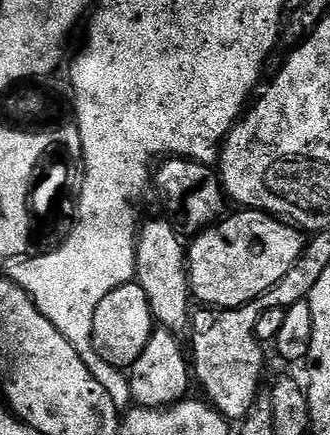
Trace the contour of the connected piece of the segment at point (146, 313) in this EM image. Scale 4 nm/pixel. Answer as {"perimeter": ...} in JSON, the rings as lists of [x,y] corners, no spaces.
{"perimeter":[[[132,281],[111,291],[95,309],[92,323],[92,346],[105,363],[125,371],[139,359],[153,334],[155,322],[146,292],[141,285]]]}

